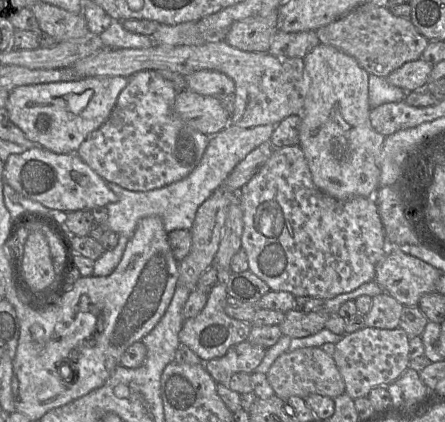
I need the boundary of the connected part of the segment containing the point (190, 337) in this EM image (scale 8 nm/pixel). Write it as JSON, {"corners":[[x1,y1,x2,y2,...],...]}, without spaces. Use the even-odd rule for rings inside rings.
{"corners":[[218,282,210,289,204,309,198,315,185,319,179,333,180,343,195,352,202,362,224,356,231,346,248,340,250,335,251,322,234,319,225,312,227,297,226,283]]}

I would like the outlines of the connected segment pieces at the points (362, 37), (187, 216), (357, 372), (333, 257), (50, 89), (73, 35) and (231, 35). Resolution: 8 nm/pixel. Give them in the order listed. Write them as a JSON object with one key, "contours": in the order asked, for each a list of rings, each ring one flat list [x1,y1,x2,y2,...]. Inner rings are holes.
{"contours":[[[367,1,356,7,338,20,316,30,320,43,333,46,336,49,356,59,359,65,369,74,386,78,392,71,404,63,417,60,427,47,429,40,421,35,410,18,393,15,389,8,374,5]],[[271,124,259,125,252,128,240,128,234,125,227,126,216,135,209,137,207,147,200,162,188,176,162,188,149,191,130,191,117,184,107,182,109,188,117,195,118,201,106,205,108,210,107,224,99,226,105,226,107,229,110,229,118,234,119,241,115,248,106,250,98,259,95,260,93,276,108,276,116,269,123,256,128,239,133,235,140,220,145,217,154,215,159,216,162,219,164,229,167,233,177,229,191,230,199,206,223,184,237,164,242,161,252,150,263,143,270,142,274,128,275,125]],[[364,327,344,334,335,344,333,359,344,379,346,393,354,400,368,397,370,391,378,386,388,386,398,379,409,367,409,336,400,327,380,329]],[[299,145,274,149,265,165,239,190,237,198,243,211,241,248,247,254,249,263,248,270,264,280,271,290,290,292,295,297,309,296,327,300,340,294,351,292,365,283,374,281,376,265,387,254,387,247,390,243,385,237,383,224,373,197,357,196,346,200,337,200,321,192,313,183,305,155]],[[96,76,73,81,18,86,9,92,5,108,9,120,21,129,29,140,57,154,76,154,87,136,109,118,119,94,127,83,128,78,125,76]],[[37,2,33,4,30,6,30,9,38,21,41,32,54,37,57,42,80,39,90,33,82,14,71,13,62,8,44,2]],[[278,12,267,16,248,17,231,25,224,41,245,52,268,52,278,31]]]}

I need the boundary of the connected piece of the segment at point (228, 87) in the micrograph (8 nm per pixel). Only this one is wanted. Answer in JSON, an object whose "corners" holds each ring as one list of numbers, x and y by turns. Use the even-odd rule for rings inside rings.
{"corners":[[200,70,184,77,188,90,204,96,216,97,235,92,234,81,218,71]]}

